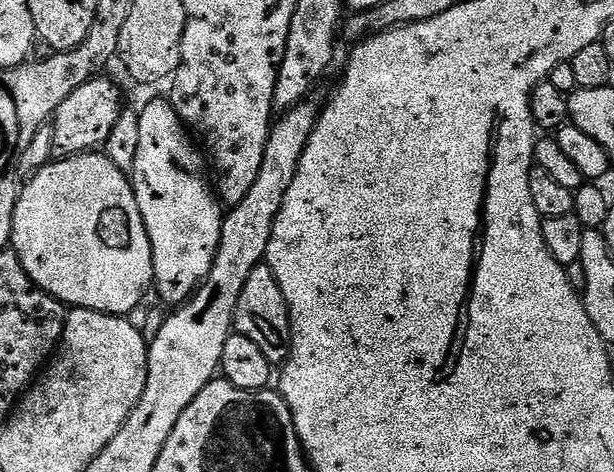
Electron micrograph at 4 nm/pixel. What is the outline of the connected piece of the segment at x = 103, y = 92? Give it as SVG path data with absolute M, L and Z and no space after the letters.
M97 78L86 82L86 86L78 86L52 115L52 155L55 159L69 160L72 156L83 156L85 152L95 152L105 137L113 133L126 101L120 97L120 88L115 82L104 79Z

